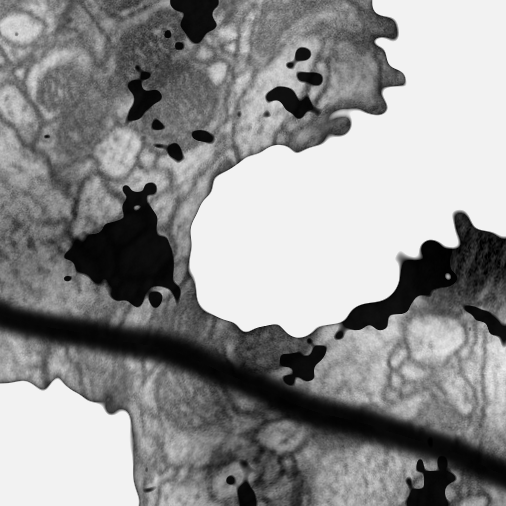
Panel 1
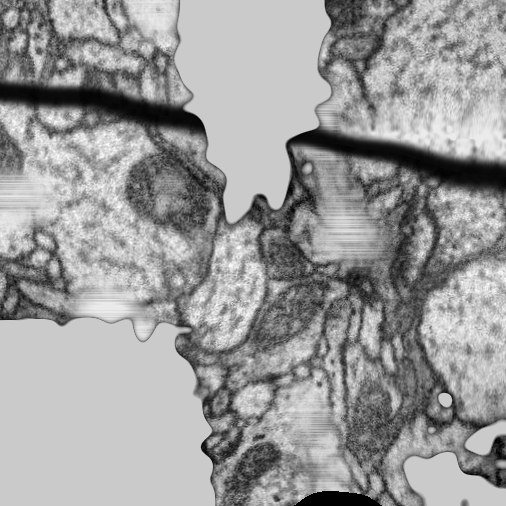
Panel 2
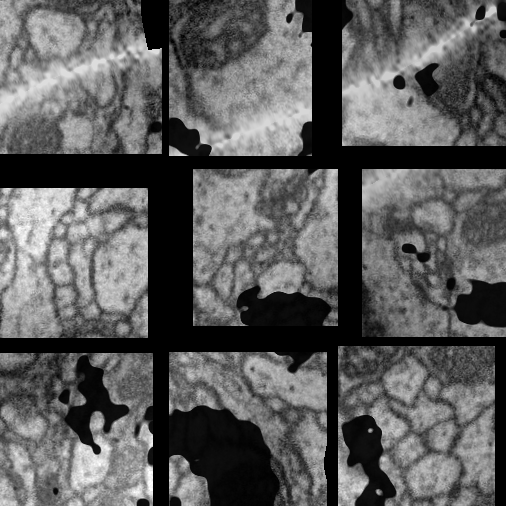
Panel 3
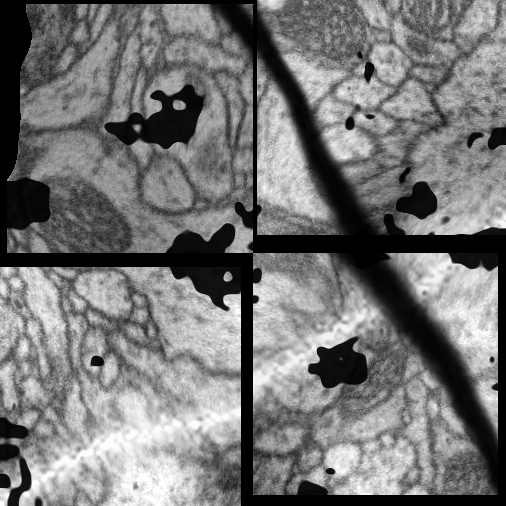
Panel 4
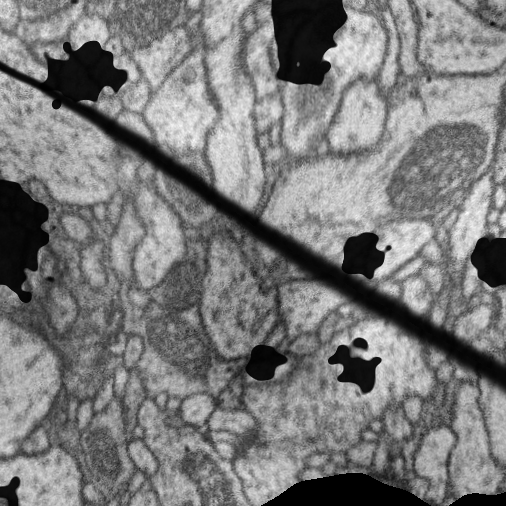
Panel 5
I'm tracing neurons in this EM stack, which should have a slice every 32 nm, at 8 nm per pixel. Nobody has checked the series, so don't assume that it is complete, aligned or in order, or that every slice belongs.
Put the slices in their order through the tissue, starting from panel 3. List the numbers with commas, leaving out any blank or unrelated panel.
3, 1, 2, 4, 5

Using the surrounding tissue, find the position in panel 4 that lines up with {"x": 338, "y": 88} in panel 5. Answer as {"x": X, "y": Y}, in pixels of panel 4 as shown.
{"x": 186, "y": 162}

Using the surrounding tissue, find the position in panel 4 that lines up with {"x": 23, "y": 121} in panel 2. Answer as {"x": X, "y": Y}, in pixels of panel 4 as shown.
{"x": 131, "y": 200}

